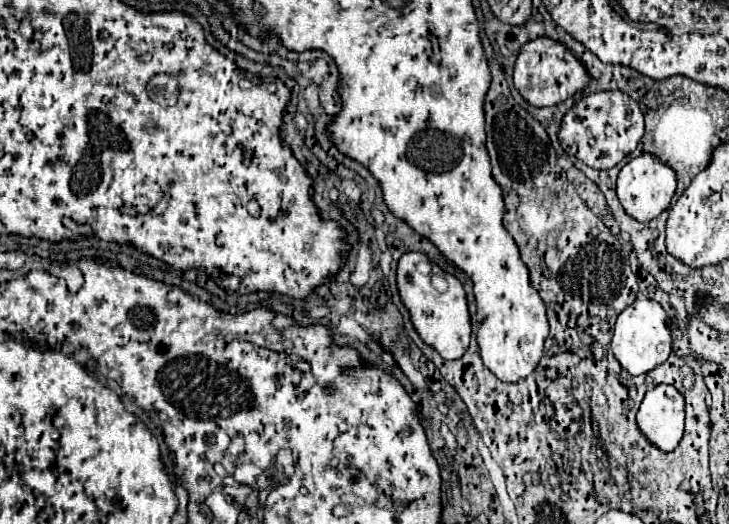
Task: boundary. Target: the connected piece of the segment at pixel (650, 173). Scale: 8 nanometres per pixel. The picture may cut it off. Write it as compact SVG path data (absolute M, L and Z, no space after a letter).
M642 153L634 159L630 159L618 173L618 199L628 215L632 215L636 221L650 221L658 217L672 201L676 191L676 171L662 163L652 153Z

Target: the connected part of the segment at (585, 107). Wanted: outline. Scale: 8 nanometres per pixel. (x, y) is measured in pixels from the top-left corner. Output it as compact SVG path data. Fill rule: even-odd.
M600 91L580 99L562 119L560 141L568 155L578 157L594 169L610 169L628 157L644 135L644 117L634 99L622 91Z

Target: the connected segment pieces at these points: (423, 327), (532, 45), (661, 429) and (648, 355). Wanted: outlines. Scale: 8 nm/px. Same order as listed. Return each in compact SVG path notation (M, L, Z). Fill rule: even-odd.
M404 253L398 263L398 291L404 307L410 311L410 319L422 341L434 347L442 359L460 359L468 349L470 341L470 315L462 283L454 275L444 273L424 253ZM430 275L444 277L448 289L444 293L438 293L430 283Z
M536 37L524 43L514 65L514 87L530 105L536 107L554 107L574 93L586 89L590 81L592 75L588 73L584 63L576 55L572 55L564 43L550 37Z
M666 383L646 391L638 409L638 427L662 451L672 451L684 433L684 397Z
M638 295L636 301L630 303L616 319L612 351L620 361L620 365L632 375L648 373L656 365L664 363L672 351L672 337L668 329L668 315L662 309L662 305L644 295Z

